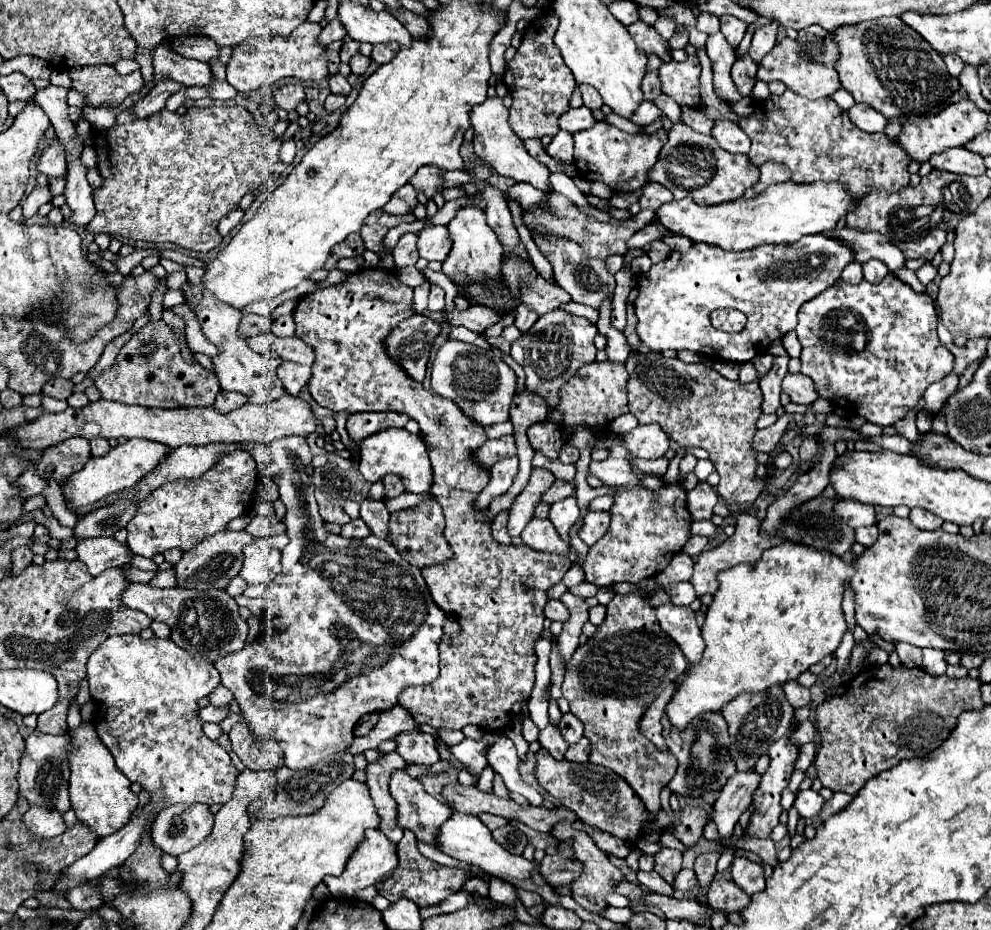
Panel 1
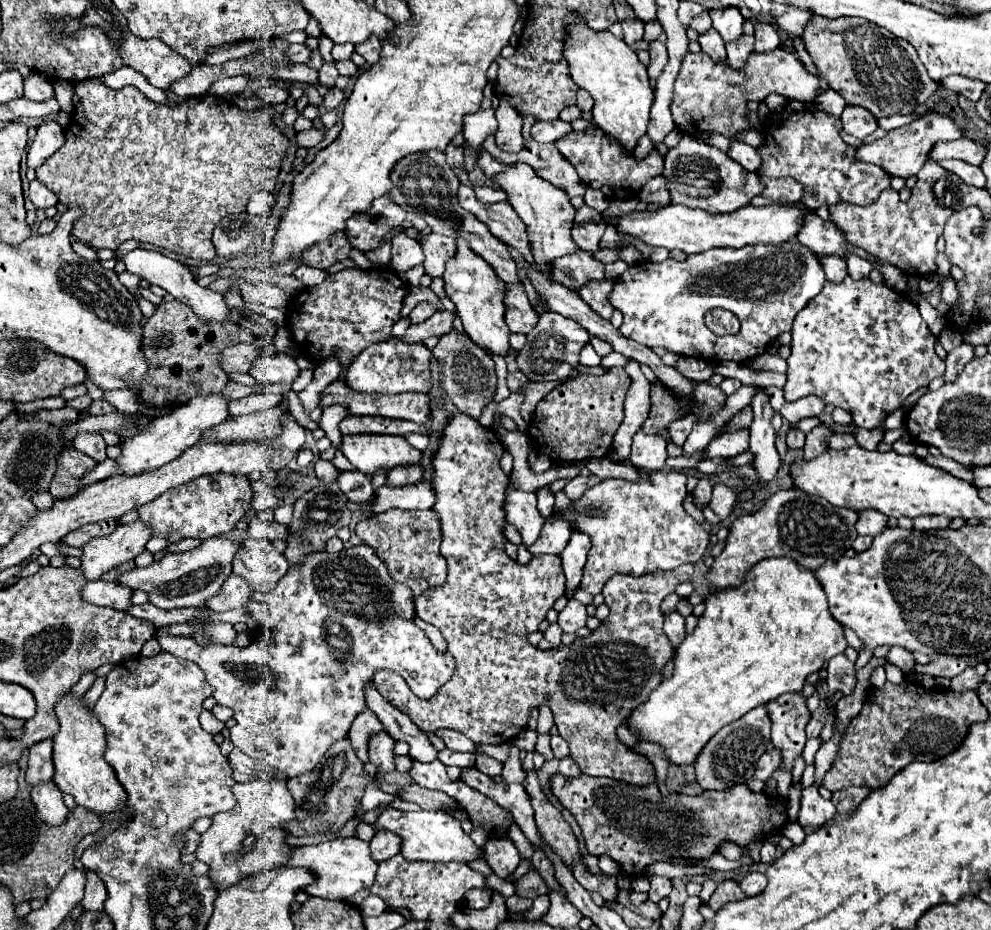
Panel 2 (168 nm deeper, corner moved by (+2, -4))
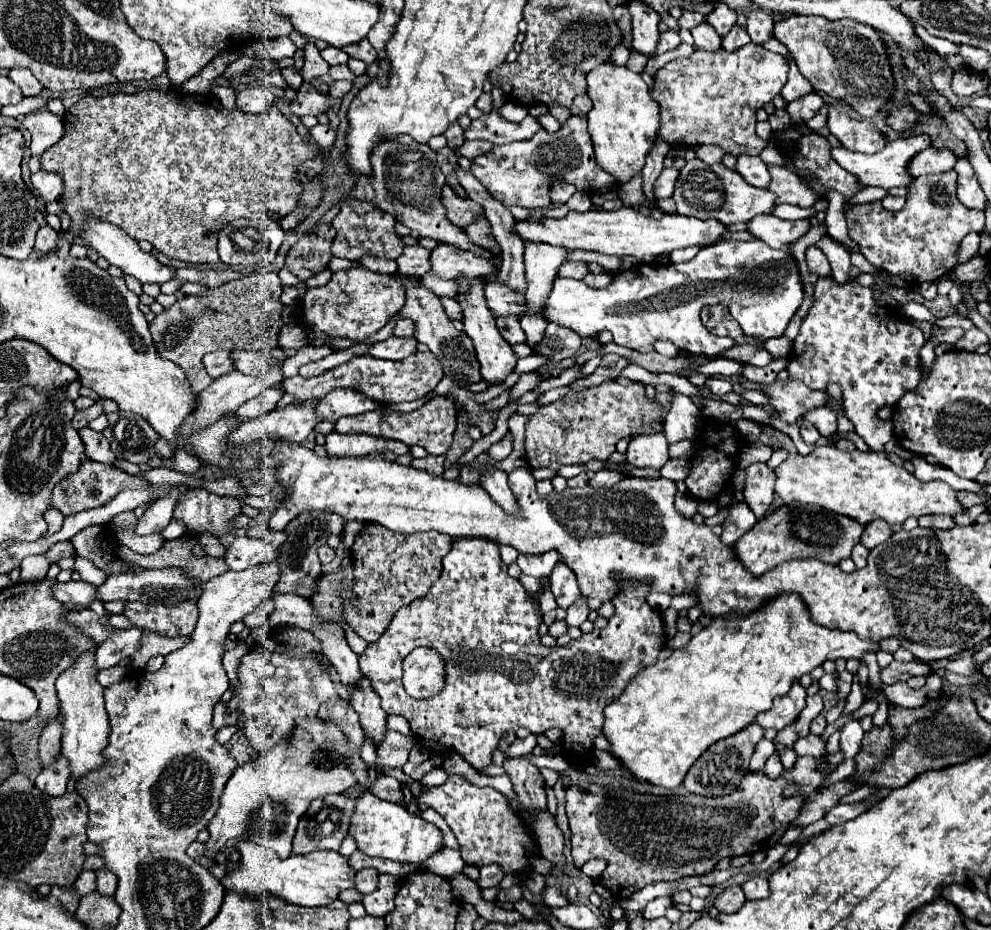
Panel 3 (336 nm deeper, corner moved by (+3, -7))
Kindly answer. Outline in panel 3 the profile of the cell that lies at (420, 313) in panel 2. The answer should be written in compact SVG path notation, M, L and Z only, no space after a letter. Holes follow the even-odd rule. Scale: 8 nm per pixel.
M398 319L394 327L394 337L412 337L414 335L414 325L408 319Z

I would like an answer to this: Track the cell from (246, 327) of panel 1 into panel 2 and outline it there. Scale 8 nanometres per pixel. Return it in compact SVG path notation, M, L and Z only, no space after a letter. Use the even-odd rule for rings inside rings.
M163 302L157 312L143 326L143 344L141 352L149 364L149 372L141 382L141 398L153 400L153 392L157 388L165 388L169 392L169 406L181 406L195 396L219 394L223 386L229 382L227 374L219 366L219 356L227 346L249 342L265 348L271 344L275 336L275 324L261 314L251 310L231 310L231 316L223 324L205 324L199 320L191 308L181 302Z

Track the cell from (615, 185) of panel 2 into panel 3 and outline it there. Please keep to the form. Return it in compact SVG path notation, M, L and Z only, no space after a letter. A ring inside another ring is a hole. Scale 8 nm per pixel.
M570 115L570 119L562 123L556 133L538 131L538 135L532 135L532 139L528 141L524 139L508 145L494 145L492 151L472 161L470 171L504 207L550 207L552 199L548 189L554 185L554 181L572 183L586 193L594 193L600 187L614 185L614 177L602 171L594 161L592 139L586 131L586 115Z

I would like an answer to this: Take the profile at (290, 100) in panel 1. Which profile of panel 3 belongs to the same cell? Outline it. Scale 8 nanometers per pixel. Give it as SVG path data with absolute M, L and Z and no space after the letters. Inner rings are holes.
M268 87L244 89L236 95L236 105L244 113L264 113L270 105L274 105L274 93Z

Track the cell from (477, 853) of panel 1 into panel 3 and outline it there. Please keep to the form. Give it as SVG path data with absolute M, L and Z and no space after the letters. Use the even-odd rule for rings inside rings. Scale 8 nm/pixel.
M362 793L356 801L352 819L350 819L350 837L354 837L358 851L366 853L368 857L382 857L390 861L410 861L410 863L422 863L426 861L432 853L442 849L442 833L438 831L436 825L424 821L418 815L412 815L406 811L406 807L392 803L392 801L382 801L374 797L372 793Z

